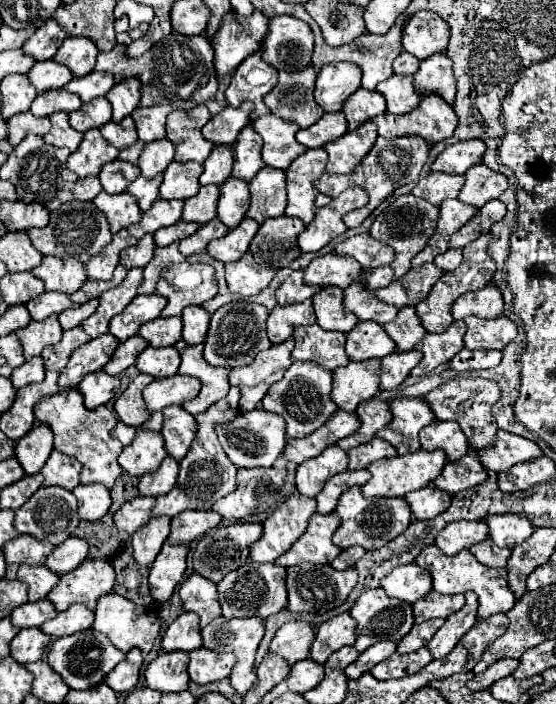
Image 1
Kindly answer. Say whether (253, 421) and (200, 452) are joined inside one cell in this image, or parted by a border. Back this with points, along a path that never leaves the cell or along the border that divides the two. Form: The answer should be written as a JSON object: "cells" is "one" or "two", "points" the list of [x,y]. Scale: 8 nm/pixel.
{"cells":"two","points":[[238,468],[235,467],[232,461],[229,461],[225,450],[221,447],[215,427],[235,420],[235,417],[240,412]]}

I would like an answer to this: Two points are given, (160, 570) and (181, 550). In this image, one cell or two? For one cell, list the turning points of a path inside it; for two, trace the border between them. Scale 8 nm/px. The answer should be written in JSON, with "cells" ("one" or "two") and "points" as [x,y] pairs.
{"cells":"one","points":[[170,560]]}

